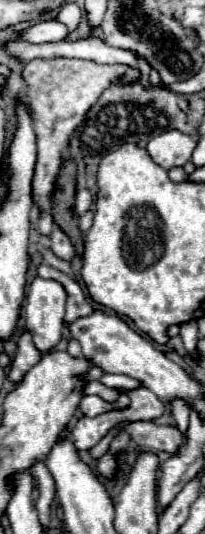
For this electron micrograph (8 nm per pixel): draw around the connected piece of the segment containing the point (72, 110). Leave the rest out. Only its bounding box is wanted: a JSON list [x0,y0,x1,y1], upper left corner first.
[21,58,141,196]

